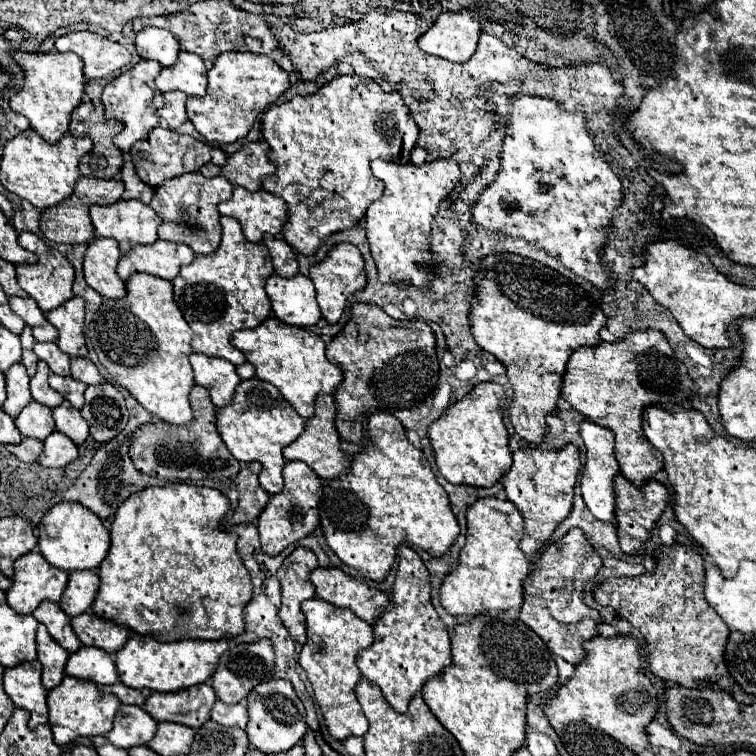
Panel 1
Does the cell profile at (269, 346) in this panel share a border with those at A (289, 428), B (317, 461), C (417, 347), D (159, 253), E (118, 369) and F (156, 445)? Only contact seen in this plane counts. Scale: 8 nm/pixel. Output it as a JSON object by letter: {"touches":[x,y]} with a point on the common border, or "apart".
{"A":{"touches":[281,395]},"B":{"touches":[314,401]},"C":{"touches":[335,365]},"D":"apart","E":"apart","F":"apart"}

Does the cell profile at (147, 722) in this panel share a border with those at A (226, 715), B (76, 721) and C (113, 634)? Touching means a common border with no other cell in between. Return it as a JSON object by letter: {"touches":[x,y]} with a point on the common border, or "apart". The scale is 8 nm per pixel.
{"A":"apart","B":{"touches":[113,720]},"C":"apart"}

